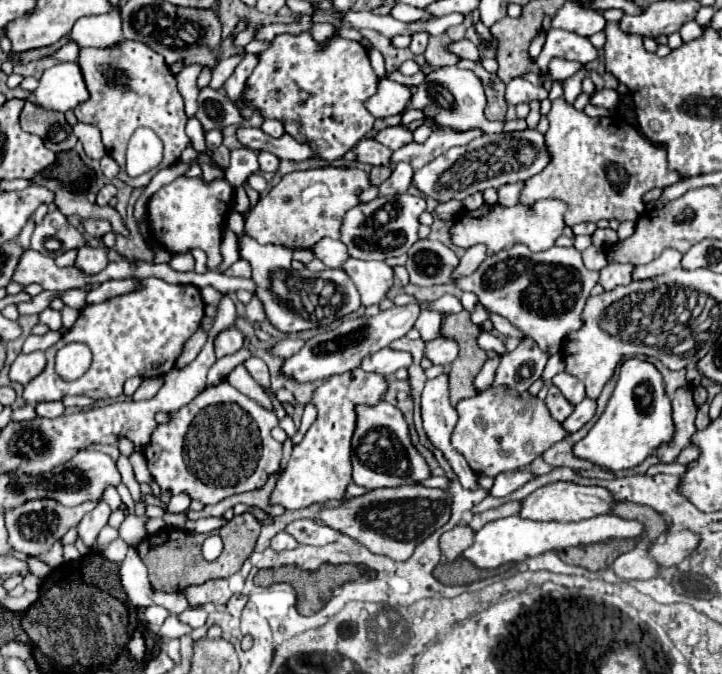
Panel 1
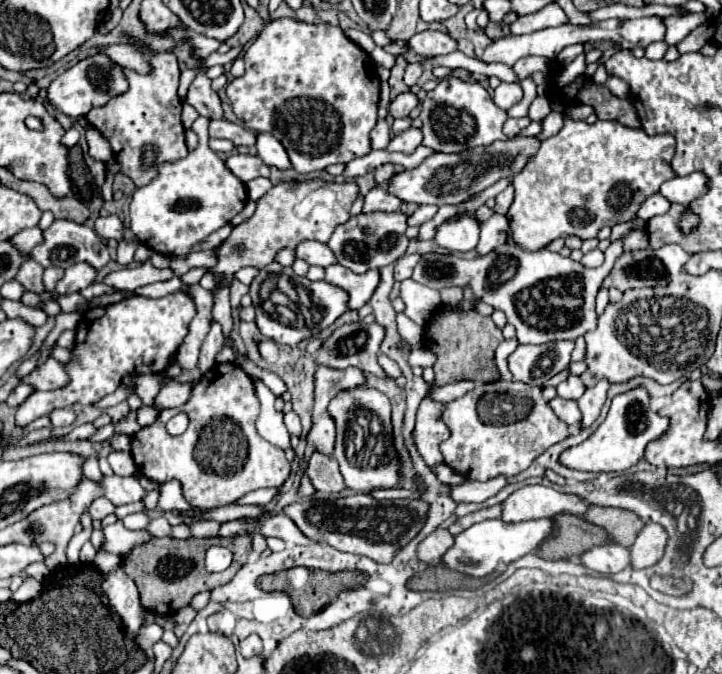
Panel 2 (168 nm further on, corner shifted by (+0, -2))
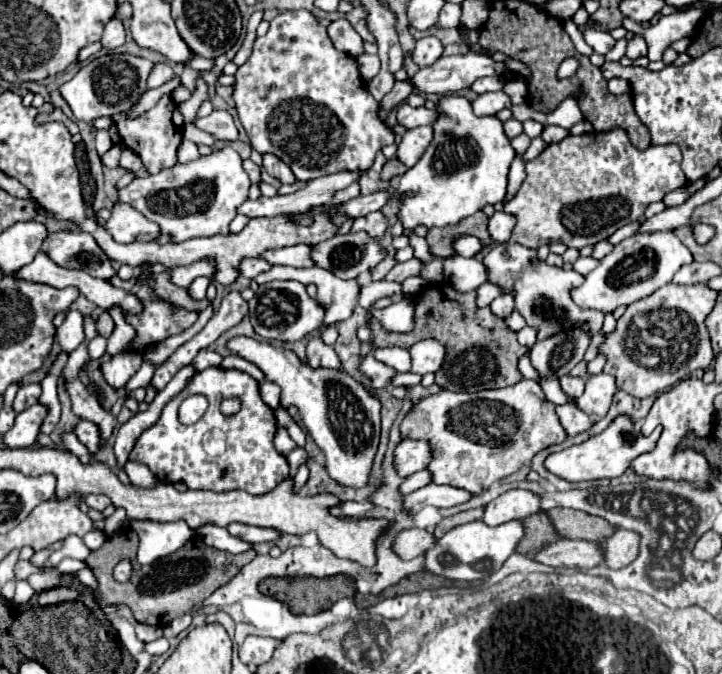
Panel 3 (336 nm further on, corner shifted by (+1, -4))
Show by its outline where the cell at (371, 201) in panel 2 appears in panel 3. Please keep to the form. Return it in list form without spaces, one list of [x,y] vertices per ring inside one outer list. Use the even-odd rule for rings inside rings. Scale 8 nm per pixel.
[[[378,210],[378,212],[370,212],[368,216],[362,216],[362,218],[356,218],[354,220],[354,226],[352,226],[352,232],[360,232],[360,230],[366,230],[370,236],[384,236],[386,232],[386,216]]]

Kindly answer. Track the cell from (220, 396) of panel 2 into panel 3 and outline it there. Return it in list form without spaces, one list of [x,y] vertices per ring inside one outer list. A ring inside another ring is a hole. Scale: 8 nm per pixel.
[[[206,368],[188,382],[188,388],[164,406],[158,422],[142,432],[130,452],[130,460],[146,464],[164,484],[184,482],[190,490],[244,490],[250,494],[266,494],[288,478],[288,462],[272,444],[274,432],[274,410],[262,402],[258,382],[250,374]],[[192,394],[206,396],[210,406],[196,424],[184,426],[178,422],[178,408],[182,400]],[[226,398],[238,398],[240,410],[224,414],[220,402]]]

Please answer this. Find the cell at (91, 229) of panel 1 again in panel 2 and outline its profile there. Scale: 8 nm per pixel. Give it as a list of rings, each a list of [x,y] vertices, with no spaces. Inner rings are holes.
[[[107,216],[107,218],[97,218],[95,220],[95,232],[101,236],[101,238],[115,238],[115,240],[123,240],[123,232],[125,232],[125,226],[123,226],[123,220],[119,216]]]

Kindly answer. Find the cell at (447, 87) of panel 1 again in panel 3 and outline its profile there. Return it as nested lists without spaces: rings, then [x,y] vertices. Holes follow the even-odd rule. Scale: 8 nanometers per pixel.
[[[444,94],[440,96],[436,104],[438,118],[434,120],[434,138],[422,158],[416,166],[412,166],[400,180],[398,180],[398,196],[402,202],[400,208],[400,220],[404,228],[412,226],[448,226],[458,224],[462,218],[472,216],[474,212],[482,210],[486,204],[498,204],[504,200],[506,194],[506,182],[508,182],[508,170],[512,160],[516,158],[514,148],[510,146],[510,140],[504,134],[502,122],[496,116],[476,116],[472,112],[472,102],[462,94]]]

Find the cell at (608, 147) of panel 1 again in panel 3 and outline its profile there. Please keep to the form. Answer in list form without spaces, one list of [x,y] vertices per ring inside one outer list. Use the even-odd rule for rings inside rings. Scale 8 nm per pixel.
[[[614,128],[614,130],[608,130],[608,132],[588,132],[588,134],[580,134],[580,136],[566,136],[562,142],[548,144],[548,146],[544,148],[544,152],[542,152],[538,158],[530,160],[530,162],[526,164],[526,180],[522,182],[520,190],[516,192],[516,196],[514,196],[508,204],[504,204],[504,212],[516,216],[516,220],[518,220],[516,226],[514,226],[514,230],[512,230],[510,244],[522,244],[522,246],[528,246],[528,248],[538,248],[538,246],[542,246],[542,244],[562,242],[562,244],[566,244],[566,246],[570,246],[570,248],[584,248],[584,246],[588,246],[588,244],[596,244],[596,242],[600,242],[600,240],[606,240],[606,238],[608,238],[612,232],[616,232],[618,228],[640,220],[642,214],[644,214],[644,210],[646,210],[646,206],[648,206],[650,202],[662,200],[670,190],[680,188],[680,186],[686,184],[686,176],[684,176],[684,172],[682,172],[682,168],[680,168],[680,162],[682,162],[682,154],[680,154],[680,148],[678,148],[676,144],[650,146],[648,150],[638,150],[636,146],[632,146],[632,142],[630,142],[630,138],[628,138],[628,134],[626,134],[626,130],[622,130],[622,128]]]

